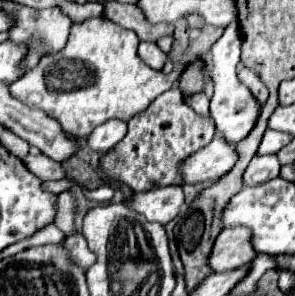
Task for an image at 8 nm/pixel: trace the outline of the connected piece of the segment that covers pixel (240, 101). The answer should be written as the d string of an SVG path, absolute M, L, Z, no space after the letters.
M232 21L224 35L214 43L212 47L212 81L214 81L214 95L210 99L210 115L216 123L216 129L224 135L228 143L238 143L246 139L246 135L254 129L254 123L258 121L258 115L262 111L262 105L254 99L254 95L238 83L236 77L236 65L240 63L240 49L242 49L242 31L238 27L238 21Z

